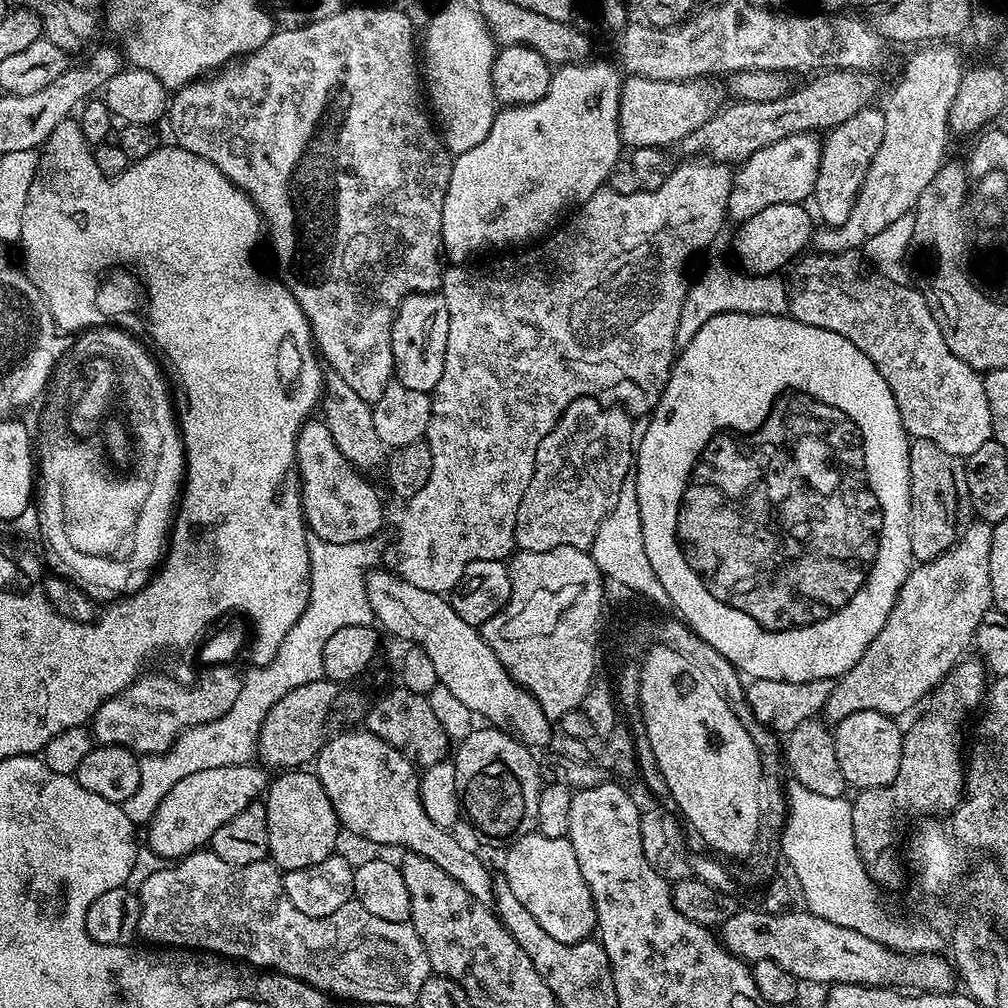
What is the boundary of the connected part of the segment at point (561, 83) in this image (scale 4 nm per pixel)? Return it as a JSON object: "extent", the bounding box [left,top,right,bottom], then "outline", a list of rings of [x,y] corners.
{"extent":[442,60,622,262],"outline":[[[594,60],[557,67],[553,71],[552,81],[546,90],[546,94],[542,98],[538,98],[538,102],[501,107],[490,126],[490,134],[486,134],[486,138],[482,138],[482,142],[478,142],[478,146],[474,146],[474,150],[461,152],[453,159],[450,186],[446,190],[446,202],[442,206],[442,238],[444,239],[442,248],[447,259],[449,256],[449,261],[468,262],[471,261],[471,256],[476,256],[479,252],[488,252],[491,248],[504,248],[507,244],[524,246],[529,242],[539,241],[541,238],[547,237],[561,223],[565,214],[571,213],[577,206],[585,204],[595,192],[600,191],[607,185],[610,170],[614,170],[614,166],[622,158],[622,152],[620,152],[622,151],[620,143],[622,72],[615,63],[612,63],[612,65],[607,64],[604,60]]]}

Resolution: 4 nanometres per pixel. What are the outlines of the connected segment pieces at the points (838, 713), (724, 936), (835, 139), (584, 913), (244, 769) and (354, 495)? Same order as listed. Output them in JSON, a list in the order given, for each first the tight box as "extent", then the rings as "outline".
[{"extent":[823,522,993,724],"outline":[[[973,522],[964,529],[963,536],[957,540],[956,545],[950,550],[943,552],[938,558],[933,560],[926,560],[917,563],[913,567],[912,571],[908,573],[906,582],[900,587],[900,593],[898,598],[894,602],[894,606],[890,610],[890,618],[886,618],[886,626],[882,626],[882,630],[878,630],[878,634],[874,638],[874,642],[870,642],[870,646],[866,646],[866,650],[862,654],[862,658],[858,658],[858,662],[850,669],[849,672],[844,673],[843,676],[837,679],[833,692],[831,692],[826,705],[823,709],[823,715],[825,719],[832,724],[840,723],[846,717],[849,717],[852,713],[858,713],[861,710],[874,710],[876,713],[884,713],[887,716],[893,718],[900,717],[899,715],[908,711],[914,707],[924,696],[927,697],[960,663],[962,657],[965,655],[964,652],[973,647],[976,639],[976,631],[978,630],[979,623],[982,622],[983,616],[988,613],[989,609],[993,607],[992,603],[992,579],[990,578],[990,538],[992,537],[992,525],[983,522]]]},{"extent":[718,907,958,992],"outline":[[[741,907],[718,928],[718,935],[728,951],[745,962],[769,960],[790,970],[801,982],[812,984],[867,984],[869,986],[895,986],[900,990],[951,992],[957,987],[958,977],[951,959],[928,954],[905,954],[885,944],[834,926],[826,918],[818,918],[807,910],[801,912],[767,912],[759,908]]]},{"extent":[811,106,886,225],"outline":[[[869,106],[867,108],[863,108],[862,110],[858,110],[858,114],[854,114],[854,118],[846,118],[846,122],[842,122],[836,128],[831,129],[831,131],[829,131],[827,135],[823,137],[822,147],[820,149],[820,169],[818,170],[818,178],[814,182],[814,190],[812,191],[811,199],[813,201],[816,200],[817,209],[815,208],[815,211],[818,213],[818,216],[818,211],[820,211],[820,216],[822,219],[824,219],[823,223],[825,225],[840,225],[850,218],[852,205],[856,202],[856,196],[859,194],[860,187],[863,185],[863,180],[866,178],[867,170],[870,169],[870,164],[874,160],[875,154],[878,153],[879,146],[882,144],[882,136],[885,133],[885,125],[886,118],[884,117],[883,111],[881,111],[879,107],[876,108],[876,106]]]},{"extent":[502,832,597,944],"outline":[[[527,832],[517,840],[507,845],[504,856],[504,868],[502,874],[510,886],[514,898],[530,910],[530,915],[550,934],[550,938],[555,938],[557,942],[567,944],[577,944],[589,939],[597,931],[596,907],[594,898],[590,894],[590,886],[586,878],[582,878],[582,869],[578,867],[578,854],[574,854],[574,846],[566,838],[546,838],[541,832]]]},{"extent":[146,762,269,862],"outline":[[[252,762],[238,766],[214,766],[182,778],[182,782],[178,782],[174,790],[162,798],[158,810],[154,810],[146,825],[148,844],[153,854],[161,856],[164,859],[161,861],[175,862],[191,852],[201,851],[211,841],[214,830],[230,822],[230,818],[246,810],[246,806],[257,803],[265,795],[269,783],[269,773]]]},{"extent":[296,419,384,544],"outline":[[[309,419],[300,428],[296,439],[296,469],[300,471],[300,501],[304,507],[304,523],[315,539],[335,544],[353,544],[373,539],[377,535],[376,531],[384,524],[384,504],[380,501],[375,486],[367,480],[369,477],[342,456],[334,444],[330,430],[319,419]]]}]

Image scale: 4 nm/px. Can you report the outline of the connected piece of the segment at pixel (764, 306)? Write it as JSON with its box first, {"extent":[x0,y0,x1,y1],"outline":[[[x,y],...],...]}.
{"extent":[677,264,788,349],"outline":[[[712,264],[697,280],[688,286],[682,302],[682,314],[678,318],[677,349],[690,346],[694,334],[706,326],[710,318],[727,312],[745,312],[751,316],[783,316],[788,312],[788,284],[783,275],[751,276],[739,267],[728,264]]]}

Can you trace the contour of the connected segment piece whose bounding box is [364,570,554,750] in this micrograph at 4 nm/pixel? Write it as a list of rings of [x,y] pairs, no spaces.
[[[372,570],[365,575],[366,598],[370,602],[370,610],[375,623],[381,629],[385,628],[392,636],[397,636],[400,640],[409,640],[409,645],[420,648],[426,652],[434,665],[438,682],[458,698],[459,702],[472,711],[473,717],[482,719],[491,727],[501,729],[513,736],[522,744],[527,744],[529,749],[537,750],[543,744],[548,744],[552,740],[552,728],[554,732],[553,721],[538,706],[538,702],[530,695],[525,688],[513,680],[510,673],[504,669],[502,662],[498,662],[498,654],[490,650],[490,646],[484,641],[480,628],[470,626],[454,614],[451,599],[445,598],[441,593],[431,592],[430,590],[418,590],[410,582],[406,582],[395,571],[380,572],[381,570]]]

